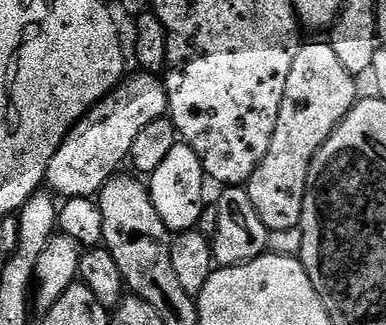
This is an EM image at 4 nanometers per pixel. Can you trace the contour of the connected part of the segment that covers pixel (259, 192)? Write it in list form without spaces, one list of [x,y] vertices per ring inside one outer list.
[[[301,43],[290,78],[286,78],[286,94],[282,98],[270,150],[266,150],[266,158],[262,158],[258,170],[254,170],[246,185],[250,202],[254,202],[254,210],[258,210],[258,218],[262,218],[269,232],[300,227],[308,193],[308,171],[312,169],[312,161],[320,147],[355,106],[358,99],[356,84],[357,77],[342,66],[331,43]]]

